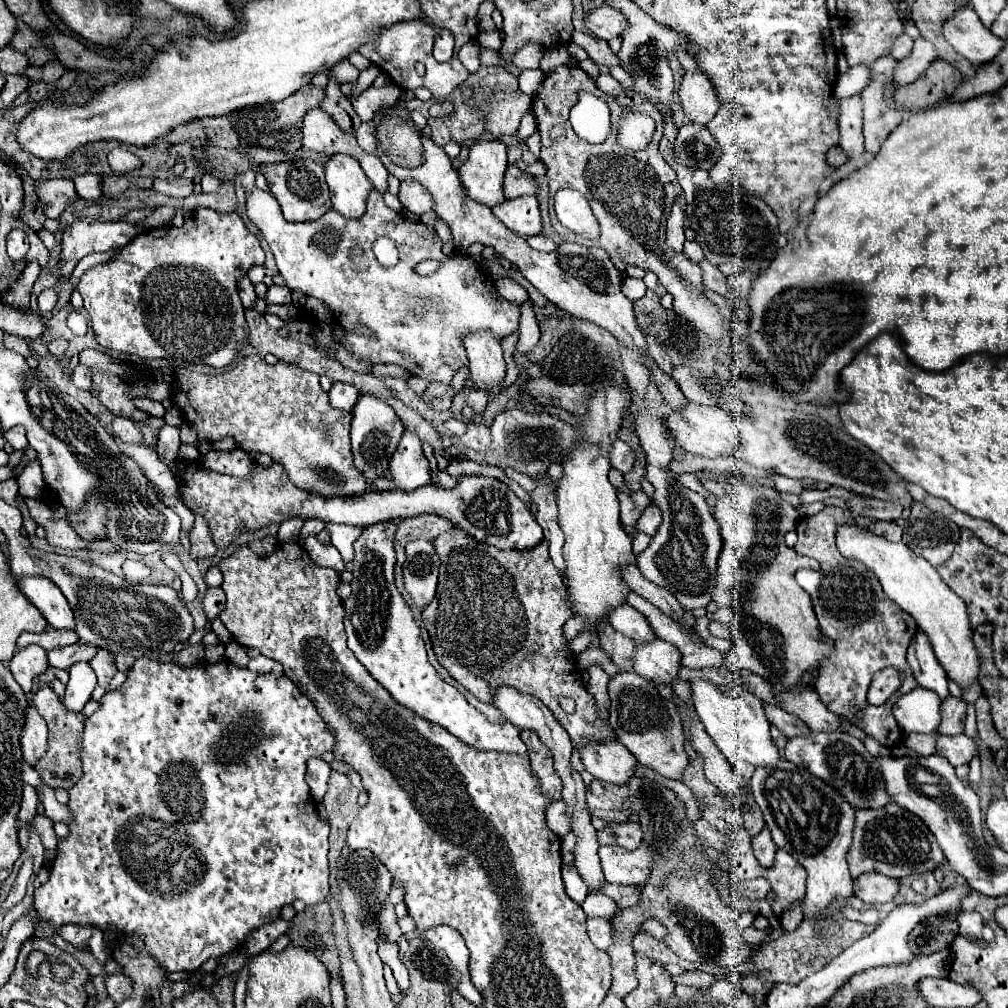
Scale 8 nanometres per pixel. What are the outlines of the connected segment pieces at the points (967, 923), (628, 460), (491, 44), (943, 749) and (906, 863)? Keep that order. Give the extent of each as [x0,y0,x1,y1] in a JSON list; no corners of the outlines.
[[960,912,984,936],[610,440,634,474],[478,30,502,50],[936,734,982,766],[846,802,944,878]]

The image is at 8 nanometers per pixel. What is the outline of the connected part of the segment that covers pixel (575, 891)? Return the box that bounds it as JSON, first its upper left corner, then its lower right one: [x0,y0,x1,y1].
[562,864,588,904]

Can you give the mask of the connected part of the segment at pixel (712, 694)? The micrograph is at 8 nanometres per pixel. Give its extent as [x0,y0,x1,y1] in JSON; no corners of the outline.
[692,680,782,768]

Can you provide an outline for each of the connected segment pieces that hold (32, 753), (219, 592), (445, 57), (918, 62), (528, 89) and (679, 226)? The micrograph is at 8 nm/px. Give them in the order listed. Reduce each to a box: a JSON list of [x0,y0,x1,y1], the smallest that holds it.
[[20,706,48,766],[204,588,226,620],[430,24,454,62],[894,38,940,86],[518,70,544,98],[666,202,684,254]]

